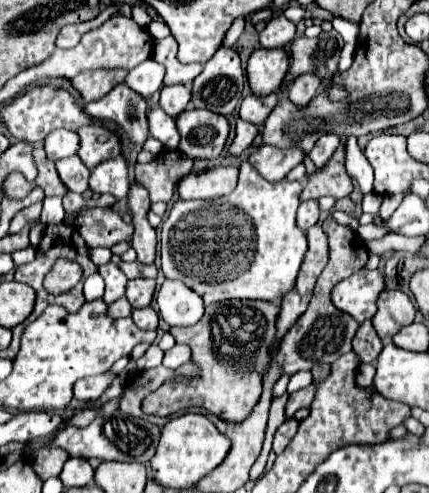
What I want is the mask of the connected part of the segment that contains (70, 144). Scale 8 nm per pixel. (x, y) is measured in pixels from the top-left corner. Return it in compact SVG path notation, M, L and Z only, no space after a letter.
M53 130L45 138L45 152L49 160L59 160L77 154L79 148L79 136L71 130Z

